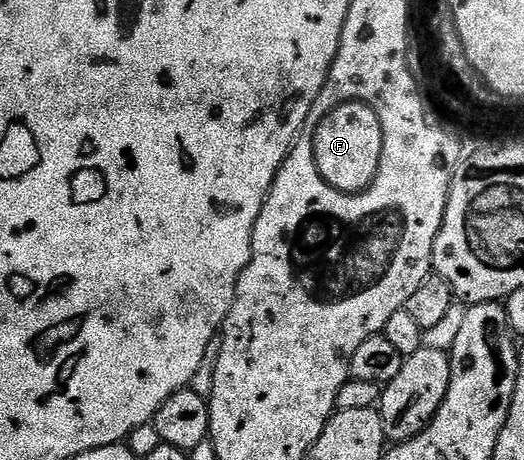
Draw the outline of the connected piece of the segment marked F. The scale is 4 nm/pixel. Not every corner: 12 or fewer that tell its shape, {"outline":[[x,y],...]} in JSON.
{"outline":[[342,102],[317,126],[318,174],[342,194],[374,182],[377,110]]}

